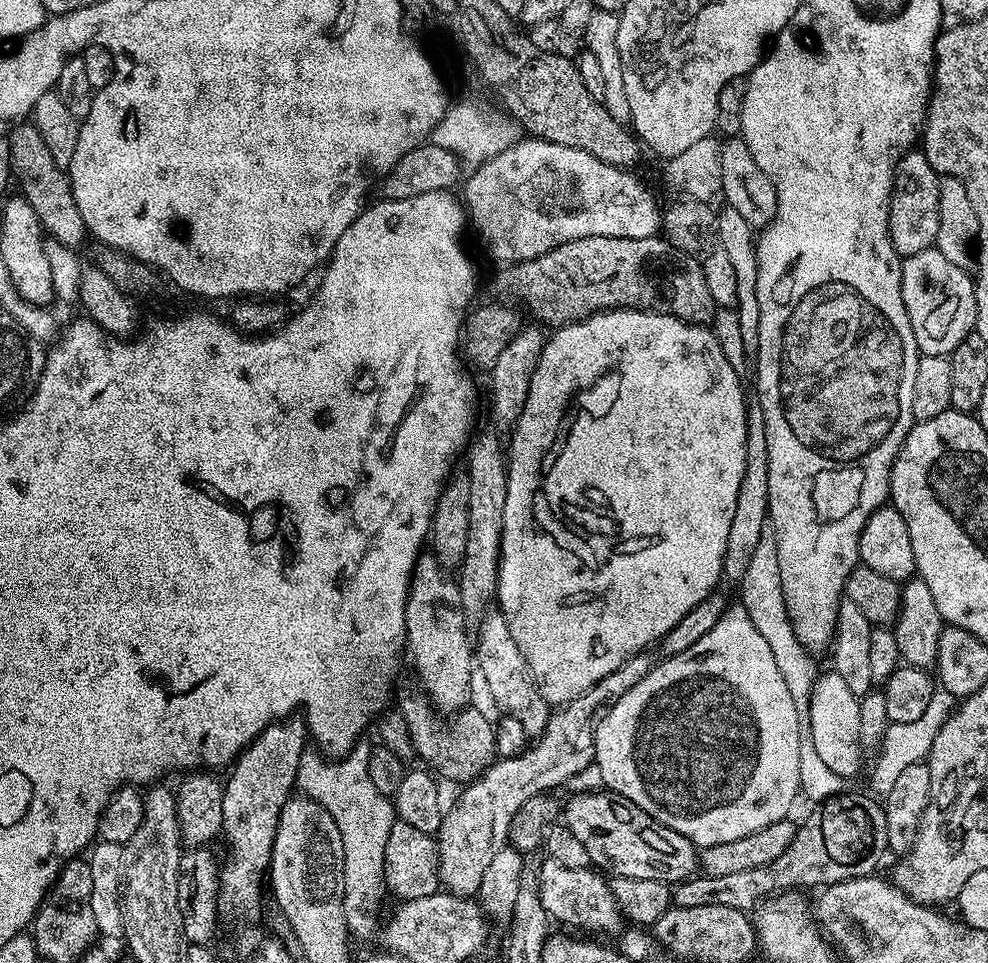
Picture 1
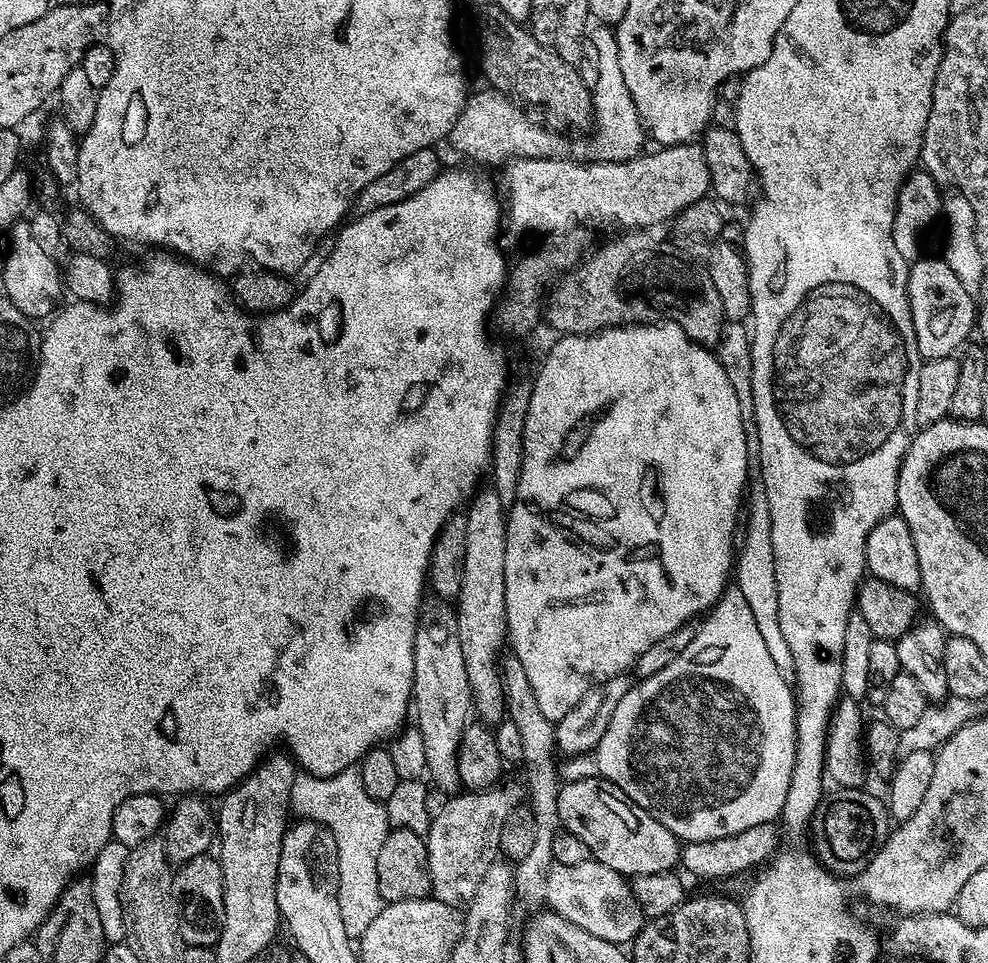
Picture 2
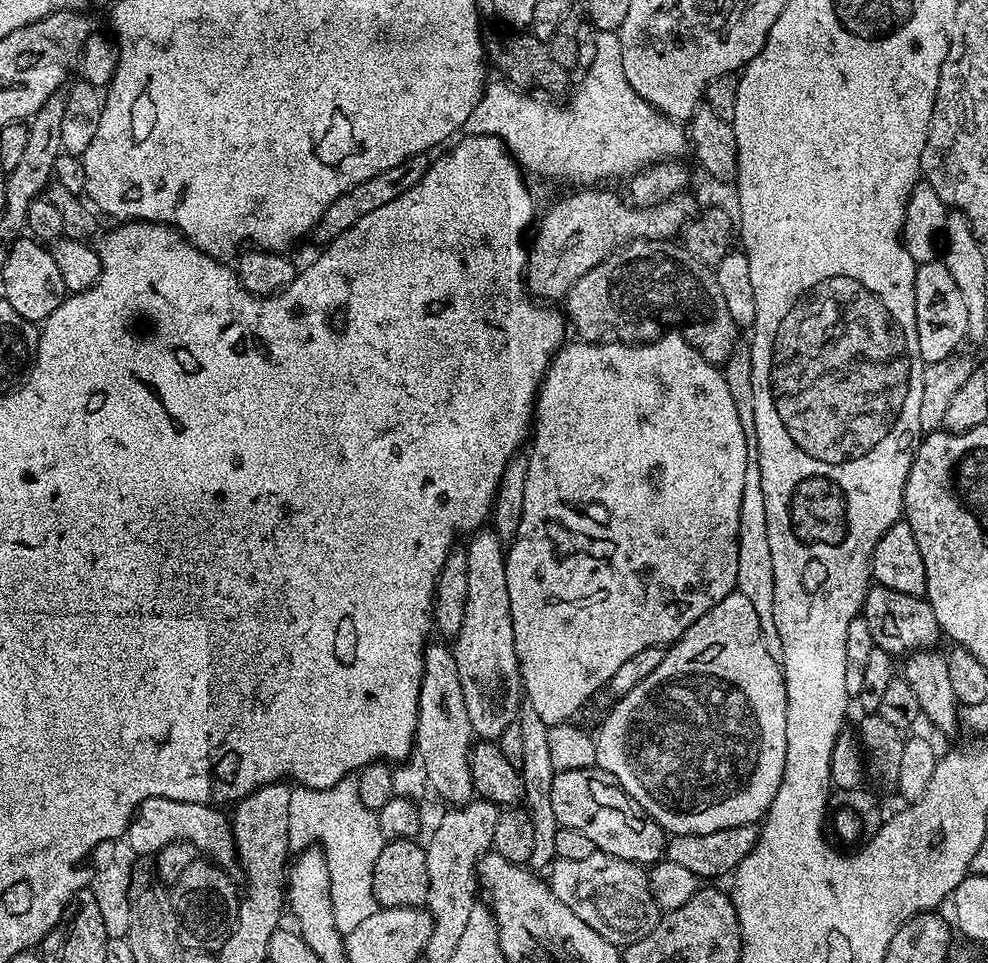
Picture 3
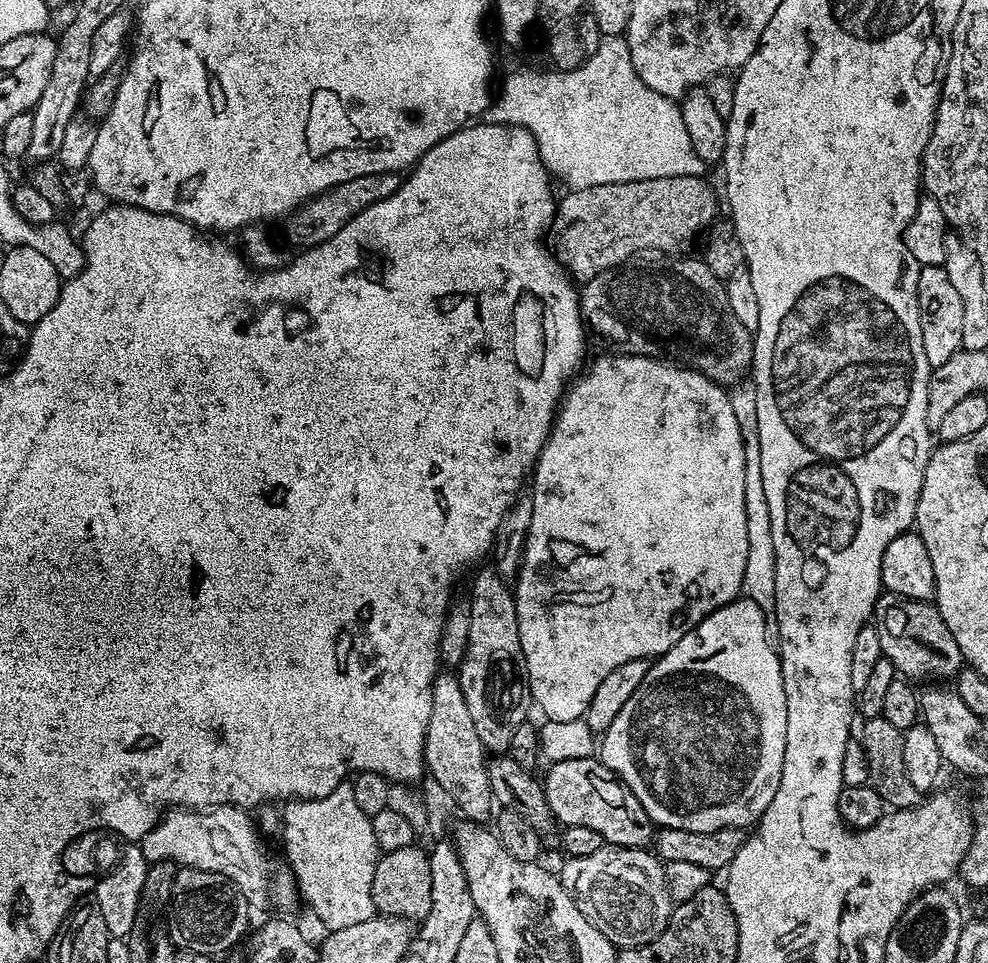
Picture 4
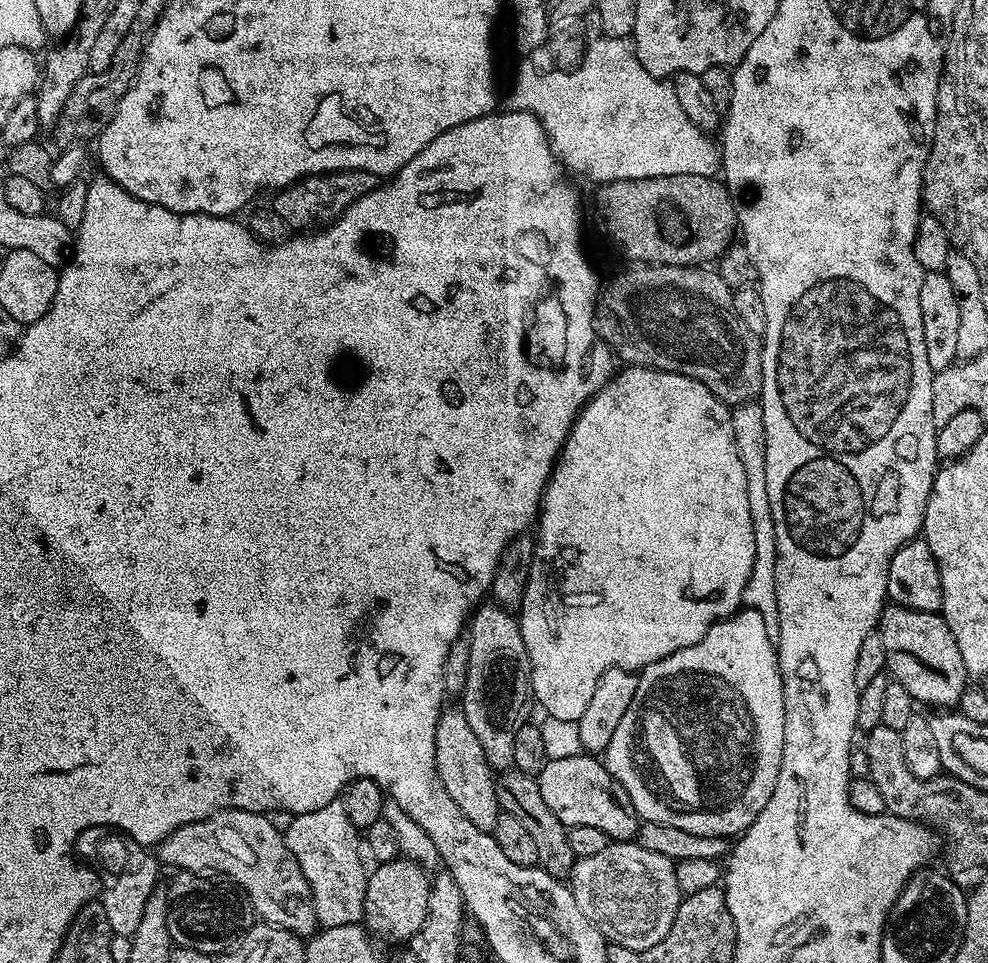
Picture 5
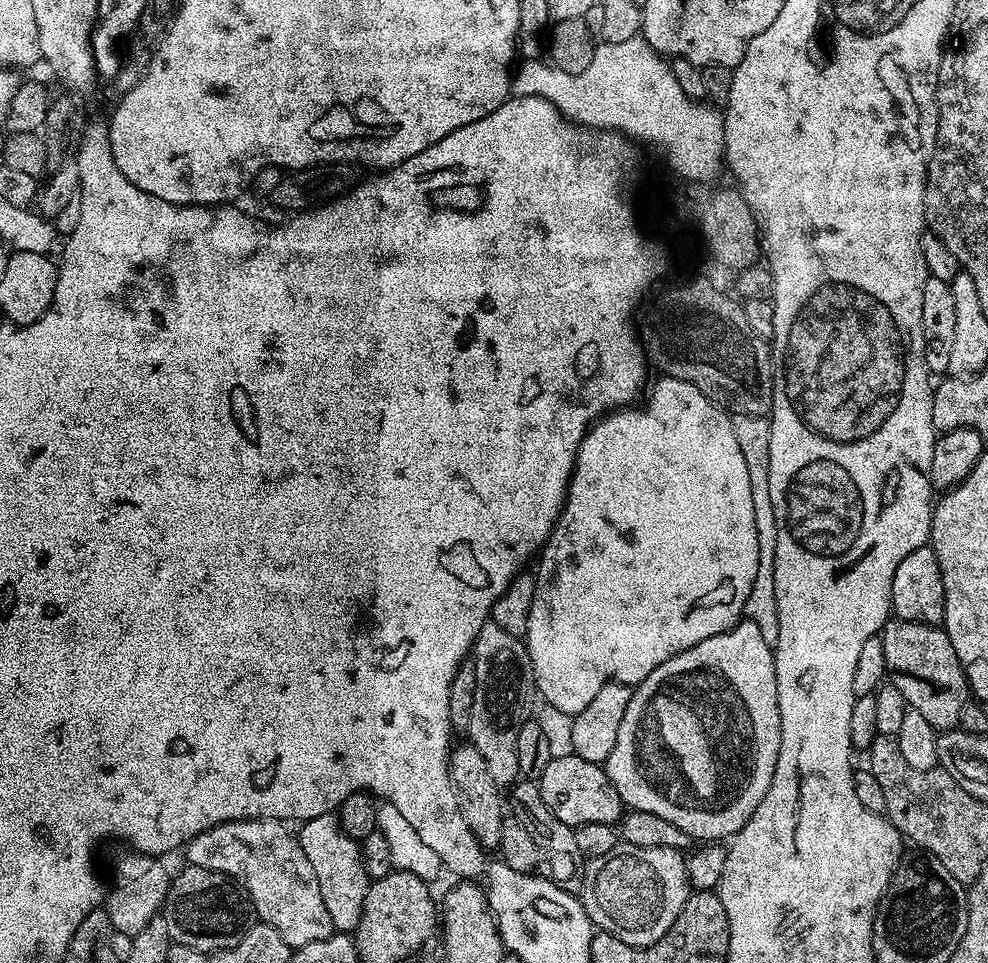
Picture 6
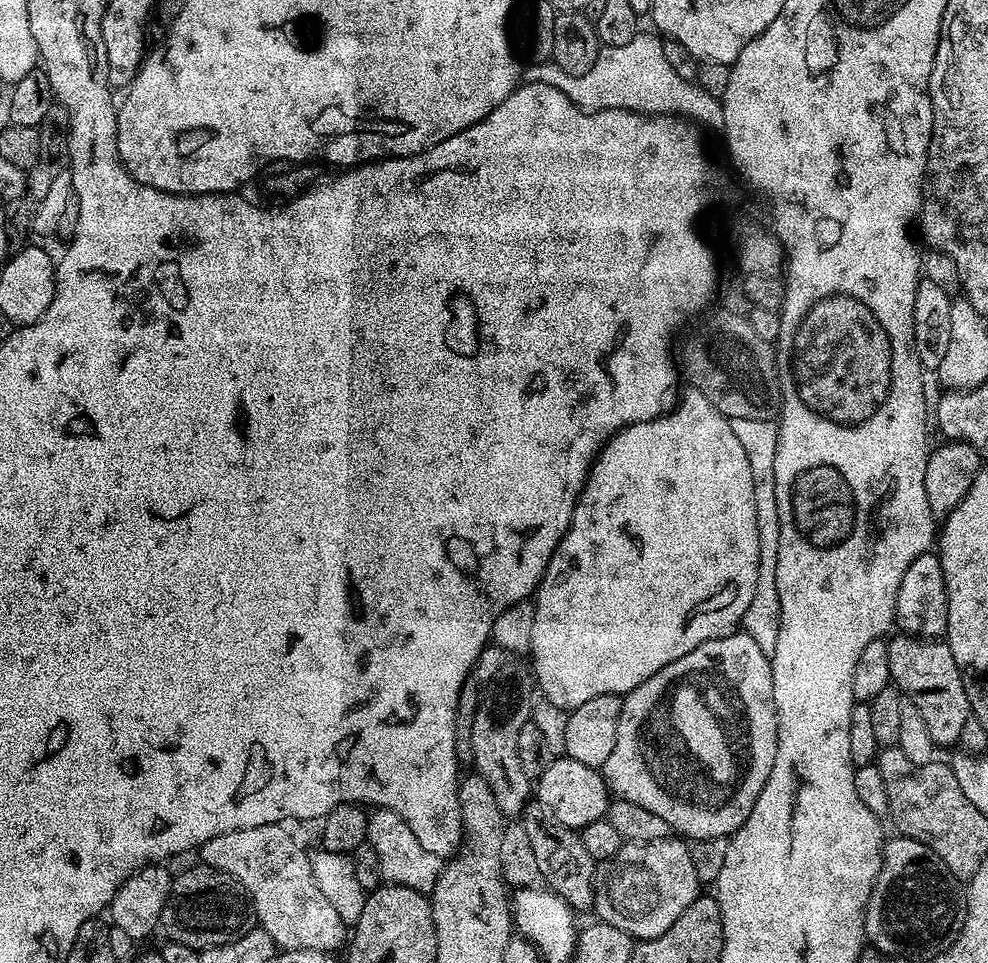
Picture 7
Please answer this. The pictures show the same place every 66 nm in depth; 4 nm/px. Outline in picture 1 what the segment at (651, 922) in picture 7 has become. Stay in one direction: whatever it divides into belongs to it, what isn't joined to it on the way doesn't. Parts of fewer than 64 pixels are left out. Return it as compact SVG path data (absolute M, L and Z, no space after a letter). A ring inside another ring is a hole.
M545 859L543 863L544 865L539 865L538 868L540 897L542 906L555 923L557 920L558 923L569 924L572 928L585 928L588 932L613 932L613 934L619 933L625 927L626 917L614 898L612 885L599 871L591 867L570 870L570 866L562 866L550 859Z

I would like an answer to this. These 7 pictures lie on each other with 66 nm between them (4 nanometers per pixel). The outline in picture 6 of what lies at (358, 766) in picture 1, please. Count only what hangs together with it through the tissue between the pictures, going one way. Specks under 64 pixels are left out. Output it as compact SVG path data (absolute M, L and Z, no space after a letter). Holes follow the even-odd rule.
M332 814L303 821L299 828L300 845L314 869L314 878L318 878L318 890L322 890L322 902L330 914L333 929L340 934L355 933L370 883L360 855L360 844L340 829L339 819Z

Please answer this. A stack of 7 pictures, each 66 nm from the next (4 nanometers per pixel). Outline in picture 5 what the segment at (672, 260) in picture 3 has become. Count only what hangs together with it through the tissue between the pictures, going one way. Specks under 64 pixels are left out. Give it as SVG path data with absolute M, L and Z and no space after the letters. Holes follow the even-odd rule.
M640 262L635 266L628 266L625 272L618 273L609 282L608 289L605 292L603 289L602 303L596 310L596 335L614 349L615 355L619 359L620 356L624 359L625 365L637 368L657 368L663 372L673 372L674 374L682 374L686 378L694 378L698 382L702 382L702 386L706 386L706 390L710 390L710 394L714 394L723 404L729 406L751 404L759 397L762 386L762 340L742 322L742 318L739 317L738 311L735 309L733 293L733 289L729 288L726 282L722 282L719 271L713 270L711 267L683 268L682 266Z

